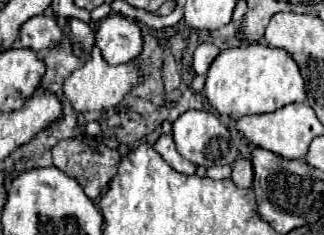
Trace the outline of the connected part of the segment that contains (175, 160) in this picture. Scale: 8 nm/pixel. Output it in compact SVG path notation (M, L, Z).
M165 134L159 136L159 140L153 144L153 148L163 156L163 160L165 160L173 170L177 170L177 172L181 172L181 174L195 174L197 166L191 164L189 160L185 160L185 158L177 152L175 142L173 142L171 136L165 136Z

